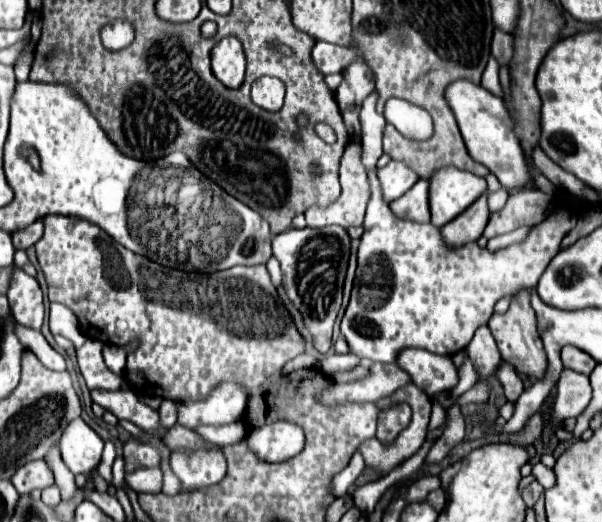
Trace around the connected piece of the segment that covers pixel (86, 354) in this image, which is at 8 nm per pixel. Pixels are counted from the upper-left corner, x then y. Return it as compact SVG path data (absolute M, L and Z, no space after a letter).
M88 340L80 350L78 350L78 366L80 372L88 384L90 390L118 390L122 378L112 374L104 360L102 360L102 342L98 340Z

